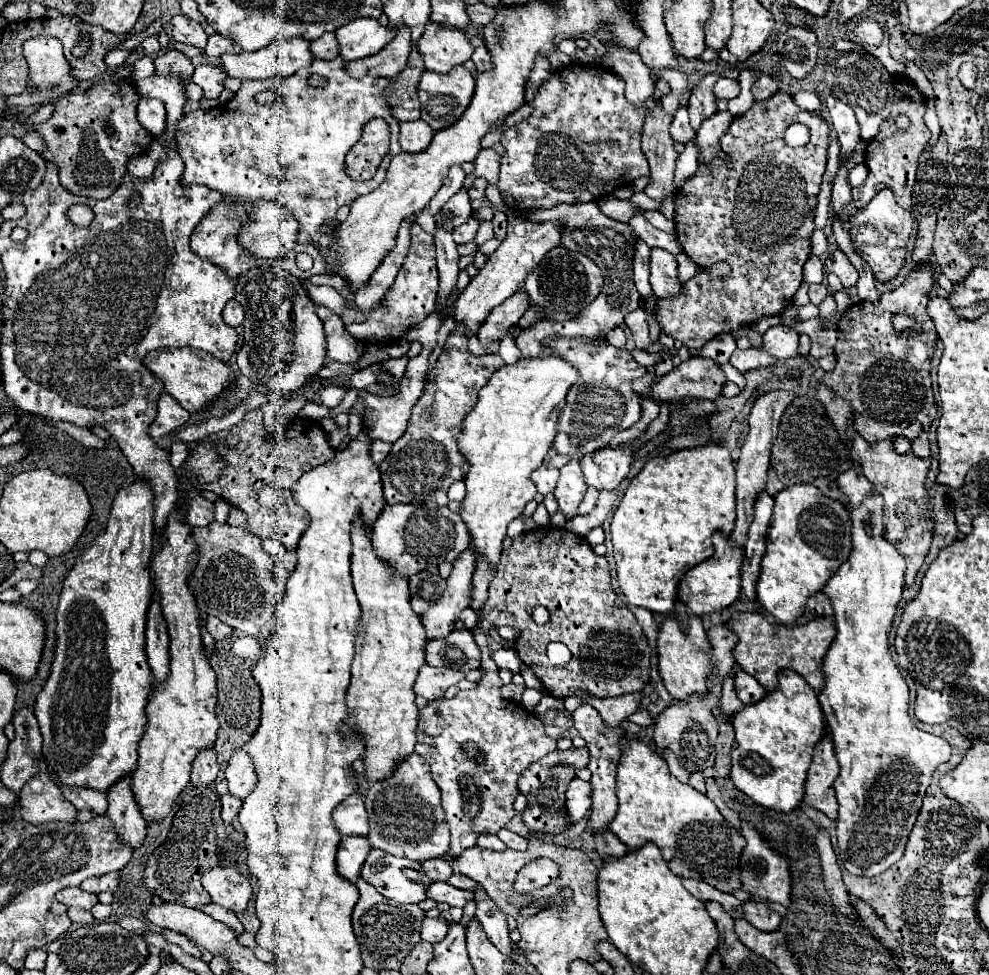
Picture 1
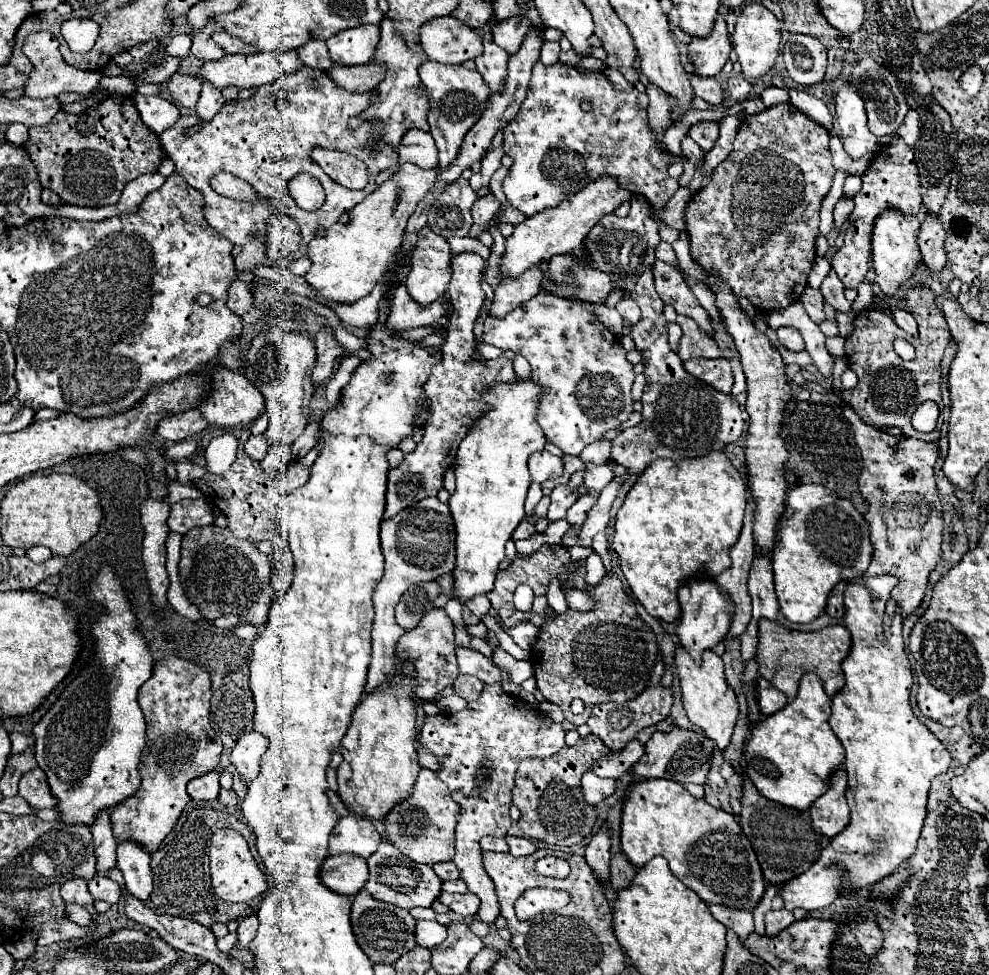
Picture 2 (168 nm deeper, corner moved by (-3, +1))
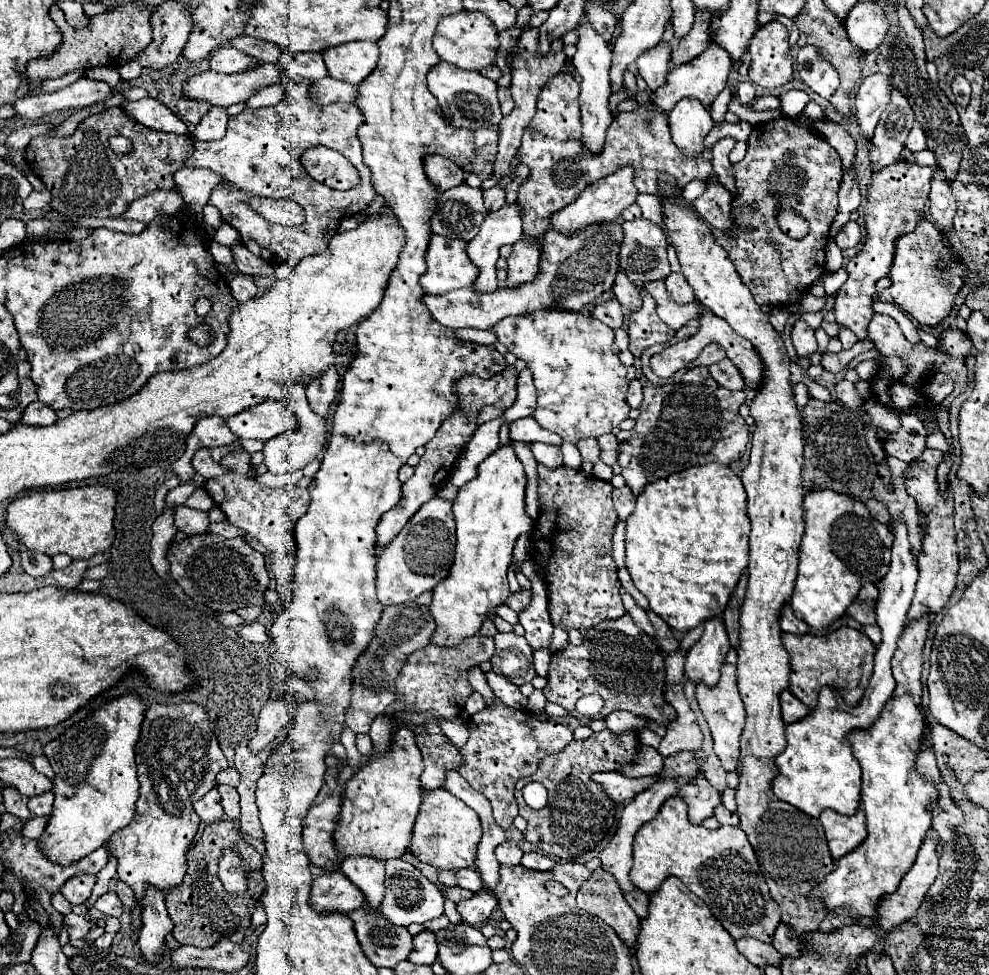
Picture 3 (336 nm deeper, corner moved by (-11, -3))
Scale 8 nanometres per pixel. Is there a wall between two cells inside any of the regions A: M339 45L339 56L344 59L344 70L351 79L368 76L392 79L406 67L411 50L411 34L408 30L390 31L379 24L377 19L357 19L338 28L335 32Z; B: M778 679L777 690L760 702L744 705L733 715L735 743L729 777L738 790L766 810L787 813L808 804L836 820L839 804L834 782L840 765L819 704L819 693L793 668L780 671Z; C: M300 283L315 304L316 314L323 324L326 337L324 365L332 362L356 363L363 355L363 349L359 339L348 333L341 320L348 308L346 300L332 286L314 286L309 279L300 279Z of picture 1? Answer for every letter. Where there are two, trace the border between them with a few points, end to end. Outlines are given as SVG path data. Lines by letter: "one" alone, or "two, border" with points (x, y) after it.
A: two, border (396, 31), (393, 38), (372, 55), (345, 62)
B: two, border (827, 733), (813, 748), (802, 805)
C: two, border (316, 307), (322, 305), (340, 319)

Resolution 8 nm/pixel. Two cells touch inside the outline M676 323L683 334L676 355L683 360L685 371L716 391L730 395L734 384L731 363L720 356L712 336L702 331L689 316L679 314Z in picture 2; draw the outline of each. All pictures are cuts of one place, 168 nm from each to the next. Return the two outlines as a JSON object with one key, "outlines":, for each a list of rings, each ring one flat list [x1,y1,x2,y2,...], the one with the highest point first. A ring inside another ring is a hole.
{"outlines":[[[679,314,676,323,681,326,683,334,676,355,683,362,694,358,719,358,718,345,712,339,712,336,699,328,698,323,693,318]],[[719,356,717,359,694,358,683,363,685,371,721,393,731,394,734,384,731,363]]]}

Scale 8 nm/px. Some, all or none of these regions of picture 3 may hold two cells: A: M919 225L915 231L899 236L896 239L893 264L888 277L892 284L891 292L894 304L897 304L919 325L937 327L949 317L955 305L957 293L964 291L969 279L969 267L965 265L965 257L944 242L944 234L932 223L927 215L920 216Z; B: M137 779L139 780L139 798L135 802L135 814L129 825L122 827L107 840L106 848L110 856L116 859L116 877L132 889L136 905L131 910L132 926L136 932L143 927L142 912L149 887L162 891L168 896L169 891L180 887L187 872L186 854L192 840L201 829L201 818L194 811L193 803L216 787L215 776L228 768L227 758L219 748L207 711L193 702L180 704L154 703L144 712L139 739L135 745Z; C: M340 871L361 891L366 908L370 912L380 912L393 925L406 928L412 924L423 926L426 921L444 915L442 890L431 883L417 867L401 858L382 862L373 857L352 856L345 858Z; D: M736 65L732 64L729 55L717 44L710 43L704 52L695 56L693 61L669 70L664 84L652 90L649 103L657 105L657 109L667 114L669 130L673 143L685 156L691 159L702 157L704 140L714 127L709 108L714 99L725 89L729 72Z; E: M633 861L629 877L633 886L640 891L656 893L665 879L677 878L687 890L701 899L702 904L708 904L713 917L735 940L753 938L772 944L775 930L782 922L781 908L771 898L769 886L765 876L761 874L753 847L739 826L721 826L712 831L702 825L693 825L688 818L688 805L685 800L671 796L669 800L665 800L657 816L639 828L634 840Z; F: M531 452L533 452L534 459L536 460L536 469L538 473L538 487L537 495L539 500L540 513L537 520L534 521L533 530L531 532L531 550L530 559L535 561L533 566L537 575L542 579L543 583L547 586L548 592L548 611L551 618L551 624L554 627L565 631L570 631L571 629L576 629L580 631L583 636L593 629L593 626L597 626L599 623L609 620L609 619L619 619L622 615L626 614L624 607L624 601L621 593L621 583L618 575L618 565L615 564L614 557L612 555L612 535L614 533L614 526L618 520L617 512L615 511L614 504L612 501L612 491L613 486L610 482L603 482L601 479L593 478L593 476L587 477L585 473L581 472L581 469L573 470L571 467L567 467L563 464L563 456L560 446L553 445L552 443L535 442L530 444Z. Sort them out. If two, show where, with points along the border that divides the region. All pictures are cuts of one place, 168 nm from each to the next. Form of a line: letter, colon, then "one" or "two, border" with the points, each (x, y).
A: one
B: one
C: two, border (384, 862), (385, 875), (383, 897), (379, 906), (380, 911)
D: two, border (708, 109), (696, 98), (686, 97), (681, 98), (668, 114)
E: one
F: two, border (536, 462), (541, 462), (550, 467), (563, 465)

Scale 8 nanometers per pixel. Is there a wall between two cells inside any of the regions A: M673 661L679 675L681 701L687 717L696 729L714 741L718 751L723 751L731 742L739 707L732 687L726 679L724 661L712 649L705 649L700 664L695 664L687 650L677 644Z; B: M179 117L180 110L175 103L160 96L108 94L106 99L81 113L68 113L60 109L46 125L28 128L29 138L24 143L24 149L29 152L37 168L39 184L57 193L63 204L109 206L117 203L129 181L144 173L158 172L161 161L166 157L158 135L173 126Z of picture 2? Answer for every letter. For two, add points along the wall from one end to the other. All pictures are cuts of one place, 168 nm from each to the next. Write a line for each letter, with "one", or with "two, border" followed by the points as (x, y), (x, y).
A: one
B: two, border (132, 96), (131, 102), (141, 120), (157, 136)

